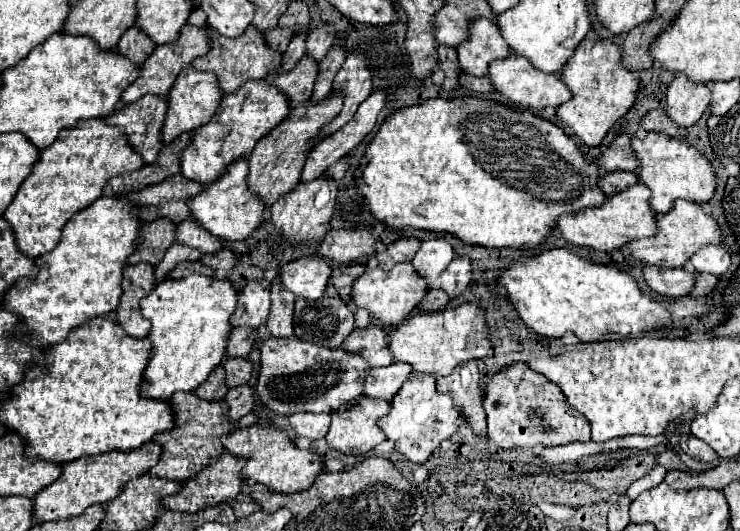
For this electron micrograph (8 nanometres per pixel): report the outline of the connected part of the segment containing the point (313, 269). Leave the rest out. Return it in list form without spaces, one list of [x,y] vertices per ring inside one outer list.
[[[302,256],[278,268],[282,288],[298,298],[318,300],[330,280],[330,264],[320,256]]]

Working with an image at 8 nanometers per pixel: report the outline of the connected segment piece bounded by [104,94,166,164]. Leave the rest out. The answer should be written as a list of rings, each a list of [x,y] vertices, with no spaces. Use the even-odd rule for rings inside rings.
[[[146,94],[140,100],[128,104],[126,108],[114,110],[114,114],[106,116],[104,122],[124,128],[126,140],[134,148],[134,152],[140,154],[144,164],[152,164],[162,148],[160,130],[164,114],[166,100],[154,94]]]

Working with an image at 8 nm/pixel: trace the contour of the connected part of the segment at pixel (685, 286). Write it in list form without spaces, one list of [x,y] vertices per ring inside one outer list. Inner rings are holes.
[[[644,266],[642,270],[644,282],[656,292],[664,296],[686,296],[694,286],[694,274],[684,268],[658,268]]]

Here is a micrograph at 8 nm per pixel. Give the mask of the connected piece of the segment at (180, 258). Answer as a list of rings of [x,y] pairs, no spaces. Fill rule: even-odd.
[[[174,242],[174,244],[166,250],[162,262],[160,262],[158,266],[154,266],[156,284],[162,282],[162,280],[166,280],[166,278],[168,278],[168,272],[172,272],[174,266],[178,266],[178,264],[182,264],[182,262],[194,262],[194,260],[198,260],[200,256],[202,256],[202,252],[198,252],[198,250],[194,250],[194,248],[188,248],[188,246],[184,246],[184,244]]]

